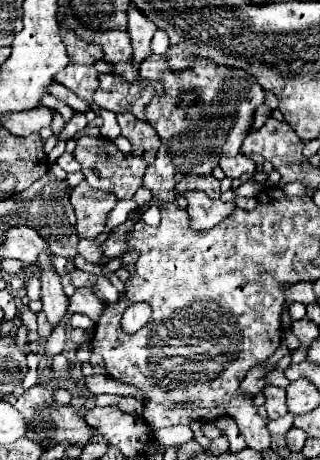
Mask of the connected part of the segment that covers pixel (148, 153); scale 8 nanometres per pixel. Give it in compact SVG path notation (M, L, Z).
M119 114L117 120L121 126L121 134L131 142L131 154L145 158L147 164L153 164L161 144L157 132L149 124L139 122L131 114Z

